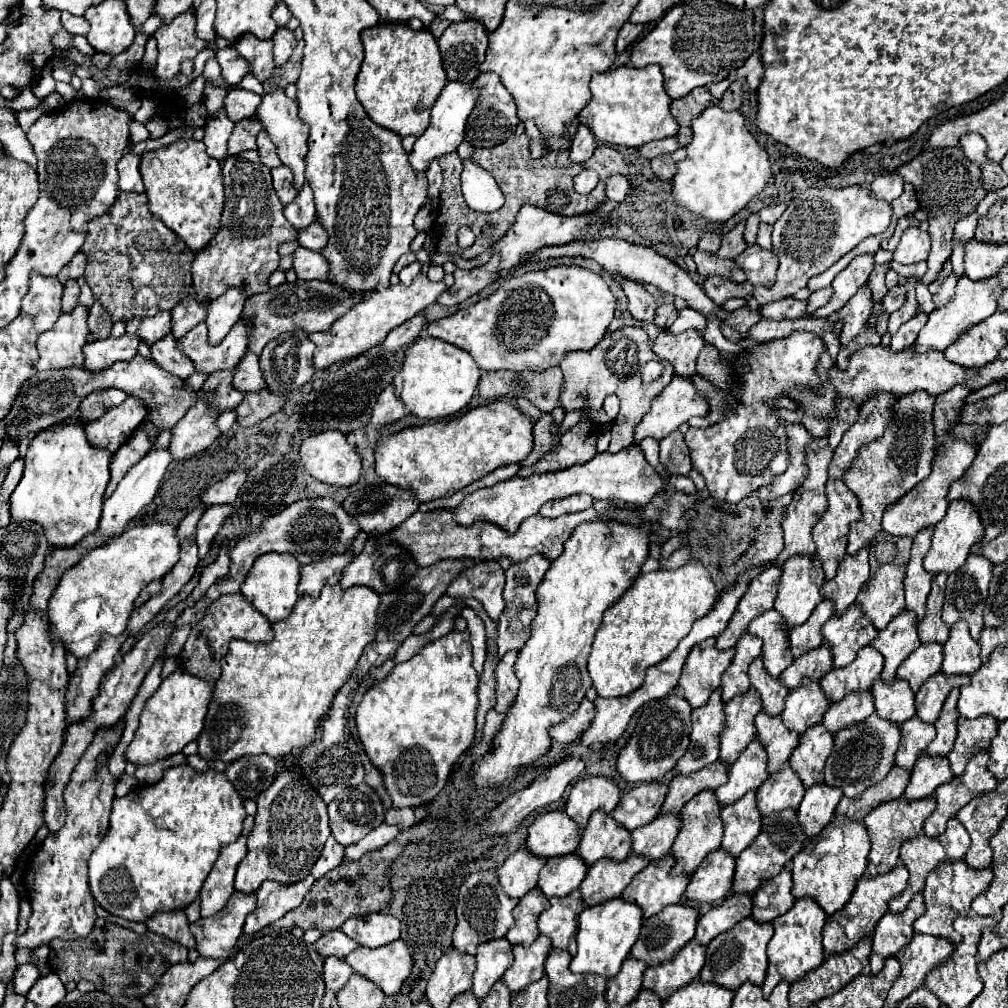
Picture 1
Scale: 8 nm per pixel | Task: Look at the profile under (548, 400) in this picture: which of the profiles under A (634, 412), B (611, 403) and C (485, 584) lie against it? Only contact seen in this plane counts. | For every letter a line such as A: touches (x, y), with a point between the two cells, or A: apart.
A: touches (561, 384)
B: apart
C: apart

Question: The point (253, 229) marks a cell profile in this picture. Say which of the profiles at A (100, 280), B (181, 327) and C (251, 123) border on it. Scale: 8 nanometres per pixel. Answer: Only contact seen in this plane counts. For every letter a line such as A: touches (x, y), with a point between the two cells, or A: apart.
A: touches (191, 273)
B: touches (197, 297)
C: touches (241, 151)

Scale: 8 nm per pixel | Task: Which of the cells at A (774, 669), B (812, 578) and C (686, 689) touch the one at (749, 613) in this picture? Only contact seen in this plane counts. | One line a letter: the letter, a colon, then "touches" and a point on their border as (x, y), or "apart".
A: touches (758, 615)
B: touches (776, 585)
C: touches (721, 649)

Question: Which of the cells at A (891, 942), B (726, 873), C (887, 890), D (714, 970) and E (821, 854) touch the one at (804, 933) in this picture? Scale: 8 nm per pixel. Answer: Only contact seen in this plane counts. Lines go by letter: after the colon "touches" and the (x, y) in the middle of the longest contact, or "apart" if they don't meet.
A: apart
B: apart
C: touches (821, 937)
D: touches (766, 953)
E: touches (816, 903)

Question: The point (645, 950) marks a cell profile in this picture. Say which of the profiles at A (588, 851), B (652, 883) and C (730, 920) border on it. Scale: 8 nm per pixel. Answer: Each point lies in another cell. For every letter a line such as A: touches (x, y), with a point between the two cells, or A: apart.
A: apart
B: touches (663, 909)
C: touches (695, 927)

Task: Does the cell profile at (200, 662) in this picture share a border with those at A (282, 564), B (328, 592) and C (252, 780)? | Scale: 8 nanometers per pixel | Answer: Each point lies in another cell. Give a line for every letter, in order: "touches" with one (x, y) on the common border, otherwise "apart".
A: touches (255, 607)
B: touches (242, 639)
C: apart

